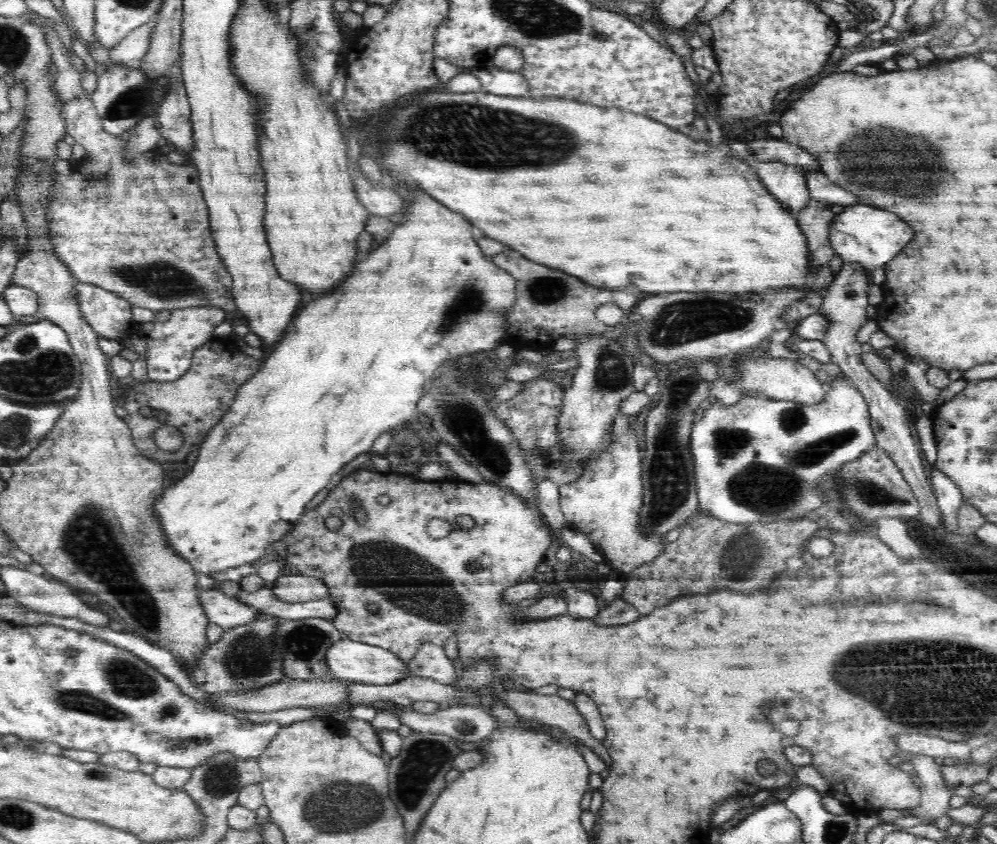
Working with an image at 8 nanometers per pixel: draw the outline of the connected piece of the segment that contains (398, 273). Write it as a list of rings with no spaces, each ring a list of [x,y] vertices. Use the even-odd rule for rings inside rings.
[[[422,192],[422,198],[418,198],[418,200],[408,208],[408,212],[406,212],[406,216],[404,216],[404,222],[396,226],[394,234],[392,234],[378,250],[374,250],[364,262],[358,262],[354,274],[352,274],[346,282],[342,282],[340,288],[336,288],[334,292],[330,292],[330,294],[324,296],[324,298],[314,300],[312,304],[308,304],[308,306],[298,314],[296,320],[291,323],[286,334],[282,337],[282,340],[278,342],[278,346],[275,346],[275,349],[270,356],[263,360],[263,364],[258,372],[238,390],[238,395],[233,403],[234,406],[231,406],[230,412],[225,415],[226,418],[222,417],[218,426],[214,426],[214,428],[206,434],[206,442],[202,442],[201,448],[197,451],[198,460],[196,460],[196,464],[192,466],[192,470],[190,470],[182,480],[178,480],[178,482],[174,482],[172,486],[168,486],[165,492],[161,494],[160,500],[156,502],[157,514],[158,519],[162,522],[161,526],[164,527],[165,538],[168,538],[169,546],[172,546],[174,551],[177,551],[182,558],[185,558],[186,562],[189,562],[193,566],[196,573],[201,572],[202,574],[206,574],[206,576],[218,574],[218,572],[222,572],[222,570],[226,570],[226,568],[238,568],[238,566],[244,566],[244,564],[252,564],[253,562],[260,560],[260,558],[268,556],[268,554],[272,552],[272,549],[270,549],[272,542],[283,541],[286,532],[290,531],[291,527],[298,523],[299,519],[302,519],[302,516],[306,513],[308,502],[310,502],[322,488],[328,486],[328,482],[338,475],[345,464],[348,464],[350,460],[354,460],[354,458],[361,454],[369,453],[374,441],[378,438],[378,434],[390,432],[390,430],[392,430],[394,426],[398,426],[400,422],[404,423],[406,420],[411,420],[410,416],[412,416],[414,410],[416,410],[416,402],[420,402],[422,396],[424,396],[426,382],[434,378],[434,370],[436,370],[436,368],[440,368],[446,360],[452,360],[452,358],[456,358],[456,356],[460,356],[460,354],[463,356],[464,354],[470,354],[470,352],[478,352],[478,350],[496,349],[504,343],[505,334],[508,332],[508,322],[505,322],[505,318],[508,317],[509,310],[512,309],[516,300],[515,284],[516,281],[512,275],[508,274],[505,270],[498,268],[498,266],[494,266],[492,262],[488,262],[488,260],[482,256],[480,248],[476,246],[476,240],[472,238],[472,224],[470,224],[464,216],[460,216],[458,212],[448,210],[446,206],[442,206],[440,202],[436,202],[434,198],[430,198],[428,194]]]

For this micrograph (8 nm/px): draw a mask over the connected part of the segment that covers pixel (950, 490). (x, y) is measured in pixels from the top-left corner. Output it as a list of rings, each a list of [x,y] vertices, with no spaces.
[[[936,465],[930,467],[930,482],[942,514],[944,533],[958,534],[958,510],[965,504],[962,491]]]

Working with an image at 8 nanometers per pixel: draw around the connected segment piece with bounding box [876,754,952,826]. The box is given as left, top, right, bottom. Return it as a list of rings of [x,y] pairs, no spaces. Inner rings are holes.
[[[913,754],[910,762],[916,772],[916,779],[922,793],[921,804],[909,809],[896,810],[894,808],[879,809],[876,814],[883,822],[892,823],[897,817],[906,812],[917,816],[924,824],[936,822],[936,818],[946,816],[951,809],[951,792],[944,786],[941,766],[936,760],[925,754]]]

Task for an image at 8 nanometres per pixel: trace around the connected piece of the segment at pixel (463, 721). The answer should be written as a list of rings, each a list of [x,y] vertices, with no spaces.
[[[450,705],[445,709],[438,709],[434,714],[422,714],[406,707],[405,711],[399,712],[400,724],[408,725],[416,733],[445,734],[461,742],[479,742],[482,738],[488,738],[498,730],[498,721],[484,711],[482,705]]]

